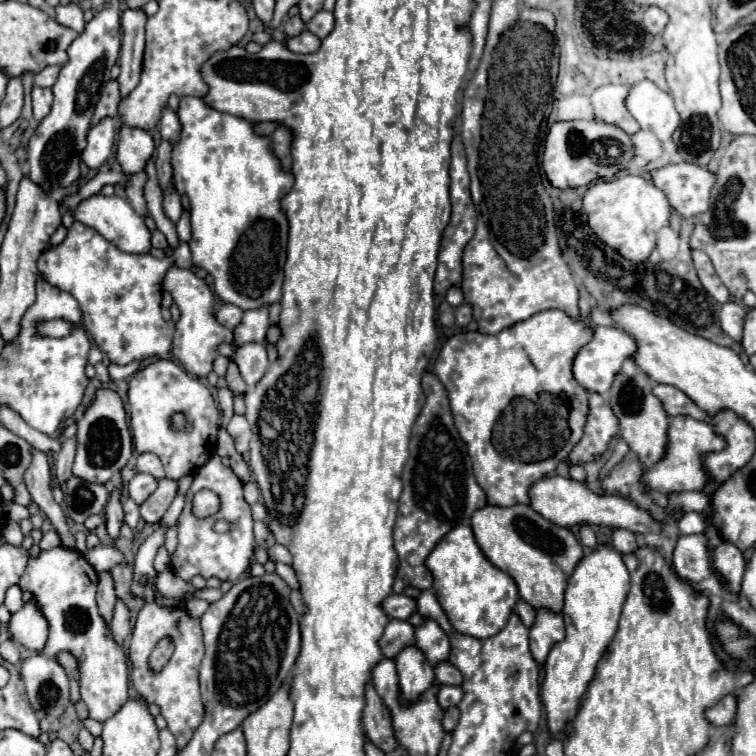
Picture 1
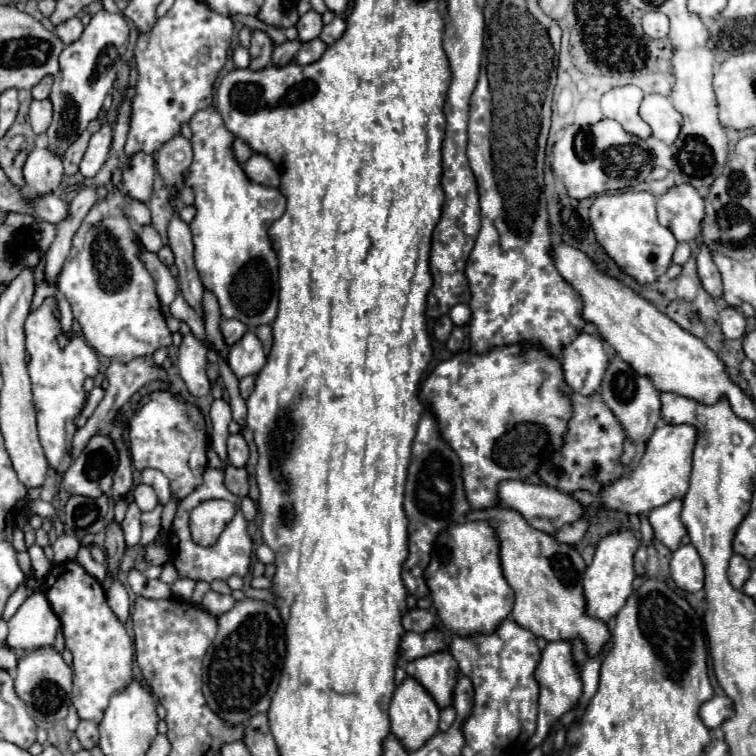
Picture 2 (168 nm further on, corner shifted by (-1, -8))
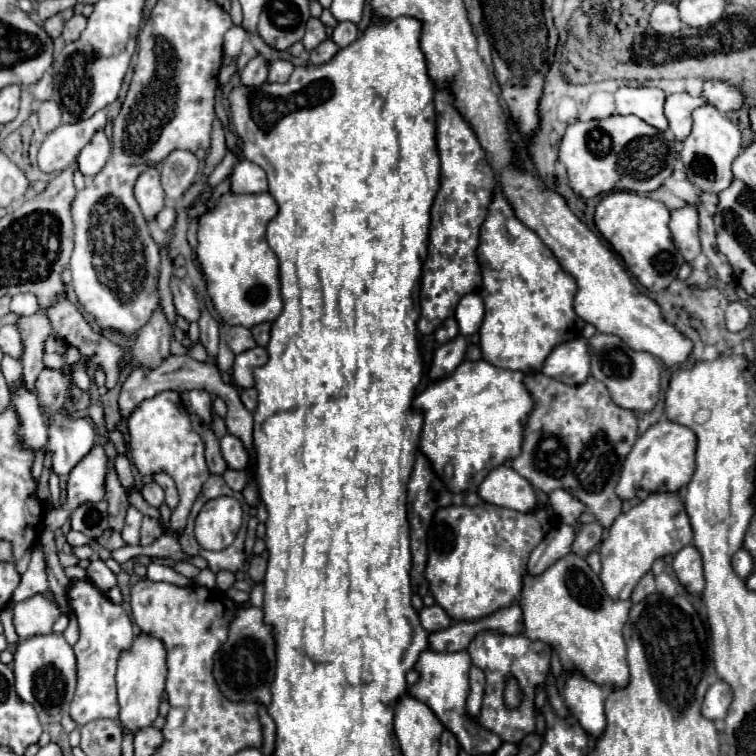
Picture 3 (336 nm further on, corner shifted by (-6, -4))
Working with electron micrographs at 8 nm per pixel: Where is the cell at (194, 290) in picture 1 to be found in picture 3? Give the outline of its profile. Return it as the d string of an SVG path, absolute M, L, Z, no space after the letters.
M190 390L188 392L188 402L194 408L194 412L198 412L198 416L202 416L202 420L212 420L210 418L212 396L206 390Z

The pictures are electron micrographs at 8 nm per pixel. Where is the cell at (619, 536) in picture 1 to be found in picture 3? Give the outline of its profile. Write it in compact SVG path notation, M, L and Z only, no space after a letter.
M646 572L644 576L642 576L642 580L638 582L638 586L634 588L634 592L632 592L632 602L638 602L638 600L642 600L642 598L646 598L650 592L654 592L656 590L656 582L654 582L654 574L652 572Z

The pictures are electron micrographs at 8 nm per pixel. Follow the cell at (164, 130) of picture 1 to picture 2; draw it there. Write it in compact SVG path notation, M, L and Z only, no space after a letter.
M175 136L169 140L155 156L155 166L157 172L167 188L173 188L179 180L183 180L185 172L189 170L193 162L193 152L191 152L191 142L185 140L183 136Z

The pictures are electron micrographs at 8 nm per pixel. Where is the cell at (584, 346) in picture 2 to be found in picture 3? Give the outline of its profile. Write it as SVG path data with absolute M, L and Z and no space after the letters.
M574 338L570 342L560 344L546 358L542 372L546 376L562 380L564 384L578 386L584 384L590 376L590 346L586 338Z

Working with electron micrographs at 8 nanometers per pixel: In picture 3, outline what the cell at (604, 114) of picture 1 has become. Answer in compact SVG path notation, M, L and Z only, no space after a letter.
M622 86L614 94L616 98L616 112L618 114L634 114L646 124L664 132L668 128L664 118L664 98L666 94L660 88L646 88L646 86Z

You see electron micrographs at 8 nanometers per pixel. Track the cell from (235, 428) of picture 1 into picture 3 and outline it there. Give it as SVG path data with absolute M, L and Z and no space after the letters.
M226 434L220 440L220 448L222 448L224 460L228 462L228 468L232 468L232 470L246 470L248 468L250 456L248 456L248 450L244 448L240 438L236 438L232 434Z

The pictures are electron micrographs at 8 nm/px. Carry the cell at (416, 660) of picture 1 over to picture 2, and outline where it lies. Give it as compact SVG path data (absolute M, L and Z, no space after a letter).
M407 676L401 686L397 686L397 690L393 694L393 700L391 700L389 716L391 716L391 732L393 732L393 736L403 744L403 748L407 752L419 750L429 738L433 738L437 734L439 708L435 704L435 700L425 692L425 688L417 680L413 680L411 676Z

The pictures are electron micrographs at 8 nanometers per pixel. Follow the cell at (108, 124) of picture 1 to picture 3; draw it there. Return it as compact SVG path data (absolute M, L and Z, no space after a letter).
M104 130L96 132L94 138L82 148L82 152L78 154L78 168L84 176L96 176L104 164L108 162L112 152L112 144L108 140L108 136L104 134Z

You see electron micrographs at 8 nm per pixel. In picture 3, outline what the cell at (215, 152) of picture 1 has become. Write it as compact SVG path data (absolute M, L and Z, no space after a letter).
M226 192L220 196L216 206L208 210L198 220L198 260L204 270L204 280L208 284L208 294L214 302L214 308L226 324L242 324L252 328L262 322L274 322L282 312L280 298L280 278L278 278L278 258L266 242L266 226L278 214L278 204L270 192L262 194L234 194Z

